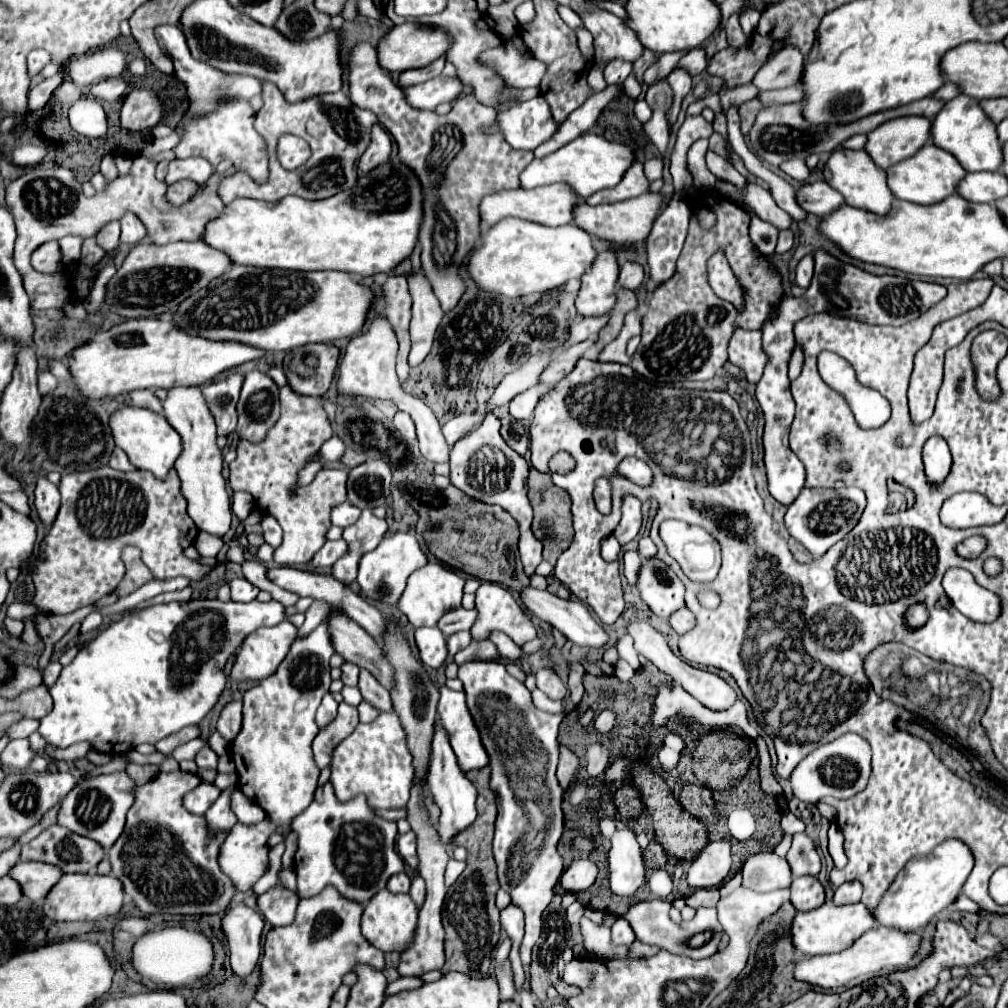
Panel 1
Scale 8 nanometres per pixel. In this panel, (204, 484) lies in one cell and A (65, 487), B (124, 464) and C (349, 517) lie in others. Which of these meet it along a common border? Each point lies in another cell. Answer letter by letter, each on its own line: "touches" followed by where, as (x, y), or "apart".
A: touches (185, 499)
B: apart
C: apart

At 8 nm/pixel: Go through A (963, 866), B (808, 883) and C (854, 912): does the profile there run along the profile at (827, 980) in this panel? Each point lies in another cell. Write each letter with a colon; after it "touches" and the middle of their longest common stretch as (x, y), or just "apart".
A: touches (891, 928)
B: apart
C: touches (842, 949)

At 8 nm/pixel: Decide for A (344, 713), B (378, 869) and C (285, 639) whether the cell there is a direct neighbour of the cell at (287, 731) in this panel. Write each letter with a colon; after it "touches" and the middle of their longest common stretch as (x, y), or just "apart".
A: touches (312, 750)
B: touches (305, 808)
C: touches (280, 663)

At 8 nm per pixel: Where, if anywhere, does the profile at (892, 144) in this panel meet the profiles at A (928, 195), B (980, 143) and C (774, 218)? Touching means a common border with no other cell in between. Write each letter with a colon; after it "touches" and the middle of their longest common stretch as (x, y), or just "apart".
A: touches (907, 157)
B: touches (929, 129)
C: apart

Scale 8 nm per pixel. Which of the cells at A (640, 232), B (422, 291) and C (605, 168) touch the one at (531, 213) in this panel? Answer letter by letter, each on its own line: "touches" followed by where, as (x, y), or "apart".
A: touches (573, 210)
B: apart
C: touches (554, 183)

